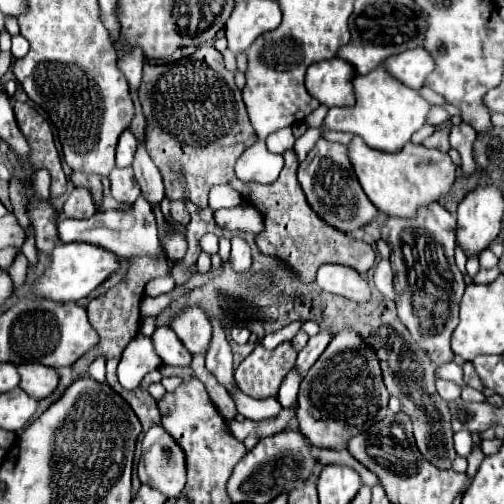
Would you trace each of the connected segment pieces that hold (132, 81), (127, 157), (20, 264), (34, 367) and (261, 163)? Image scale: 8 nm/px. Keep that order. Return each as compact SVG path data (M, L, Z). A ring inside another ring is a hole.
M133 50L133 54L127 54L127 56L119 58L119 62L117 62L119 68L121 68L121 72L125 74L125 78L127 78L127 82L129 82L131 88L139 88L143 62L145 62L145 58L143 58L141 50Z
M125 130L117 144L117 168L127 168L133 164L133 154L137 150L137 140L131 130Z
M17 254L17 262L13 262L13 266L9 266L7 272L17 288L23 286L27 282L27 258L23 254Z
M27 362L25 366L17 366L17 370L21 376L19 388L25 390L31 398L37 398L37 400L47 398L57 388L59 376L49 366L43 366L37 362Z
M247 150L241 154L241 158L235 164L237 178L245 182L261 182L271 184L283 168L283 160L247 160Z

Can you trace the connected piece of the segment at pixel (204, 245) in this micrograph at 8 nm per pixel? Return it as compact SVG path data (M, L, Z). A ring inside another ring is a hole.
M205 234L201 238L201 250L207 254L215 254L218 252L219 238L215 234Z

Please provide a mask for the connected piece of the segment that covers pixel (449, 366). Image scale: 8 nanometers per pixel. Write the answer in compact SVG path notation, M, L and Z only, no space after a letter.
M447 362L445 364L445 368L441 368L441 366L437 366L437 376L439 378L447 378L447 380L457 380L459 382L459 386L463 388L465 386L465 382L463 382L463 374L461 374L461 366L457 366L455 362Z

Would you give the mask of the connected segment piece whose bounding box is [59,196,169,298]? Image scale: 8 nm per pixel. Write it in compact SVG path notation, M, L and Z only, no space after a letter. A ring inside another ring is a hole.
M141 196L135 204L131 204L125 210L107 210L107 212L95 212L91 218L81 218L81 220L61 220L59 222L59 236L63 242L91 242L97 246L103 246L111 252L115 252L120 259L120 271L106 280L101 286L96 288L90 296L95 298L105 294L107 290L125 280L130 258L135 256L151 256L151 258L167 258L159 236L157 236L157 224L155 224L155 214L151 206L145 202ZM126 259L126 262L122 260Z

